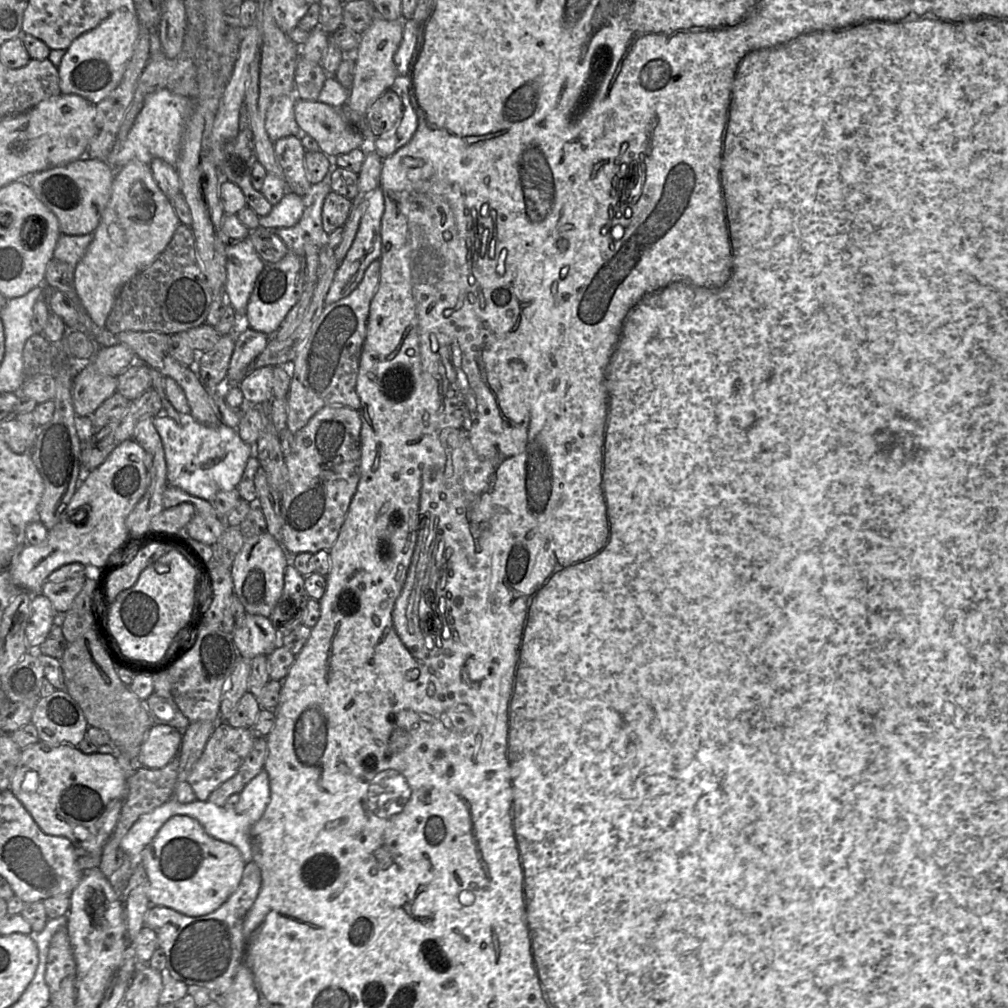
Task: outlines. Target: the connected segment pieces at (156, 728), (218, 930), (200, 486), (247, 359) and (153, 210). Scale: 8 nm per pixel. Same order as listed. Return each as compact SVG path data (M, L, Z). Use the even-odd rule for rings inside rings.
M153 724L138 757L138 765L163 768L179 754L183 731L166 724Z
M255 861L245 864L240 884L236 891L215 911L192 917L165 906L150 904L144 924L157 935L158 947L166 955L166 978L183 981L187 986L197 985L208 989L214 997L222 997L232 985L244 952L243 924L262 886L261 870Z
M180 413L179 423L167 415L157 415L153 419L165 452L168 485L178 487L192 496L212 502L219 491L229 491L237 488L243 475L248 459L252 456L254 446L245 443L237 429L225 424L208 426L193 419L190 413Z
M242 322L234 327L236 343L231 356L226 384L239 385L249 372L249 366L265 349L270 337L262 332L255 331Z
M133 160L116 171L112 195L101 222L75 269L77 294L98 327L105 328L122 287L154 263L166 249L180 224L171 201L158 187L150 165Z

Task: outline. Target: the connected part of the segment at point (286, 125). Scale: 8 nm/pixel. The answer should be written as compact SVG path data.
M298 90L279 96L273 100L266 112L265 129L272 142L280 138L297 136L300 126L295 119L294 105L298 99Z

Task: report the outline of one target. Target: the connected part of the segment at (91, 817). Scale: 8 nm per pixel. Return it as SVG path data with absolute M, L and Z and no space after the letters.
M40 740L22 749L10 790L45 834L66 837L75 847L102 854L120 817L127 795L127 779L116 755L85 754L76 746L49 745Z

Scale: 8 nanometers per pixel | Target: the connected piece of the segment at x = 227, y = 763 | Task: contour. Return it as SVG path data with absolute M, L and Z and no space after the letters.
M218 721L203 753L193 766L187 782L192 787L196 798L208 801L210 794L222 783L233 777L248 756L257 735L253 728L235 728L226 721Z

